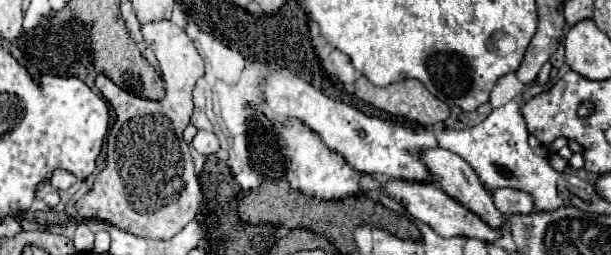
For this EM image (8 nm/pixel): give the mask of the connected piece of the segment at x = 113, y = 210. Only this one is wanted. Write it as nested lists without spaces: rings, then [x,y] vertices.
[[[169,20],[143,24],[141,32],[143,32],[145,42],[155,52],[157,62],[161,66],[165,98],[157,102],[135,98],[133,94],[127,94],[117,84],[113,84],[107,76],[97,74],[95,86],[101,90],[105,100],[111,104],[117,118],[107,140],[107,168],[97,176],[93,190],[81,196],[81,208],[83,208],[83,214],[93,214],[91,218],[105,220],[111,226],[133,236],[173,238],[179,230],[183,230],[197,216],[201,208],[201,198],[203,198],[201,186],[195,174],[193,158],[191,158],[191,146],[183,140],[183,130],[189,124],[189,118],[193,112],[193,88],[195,88],[197,78],[203,74],[203,58],[197,54],[193,40],[187,36],[187,32]]]

